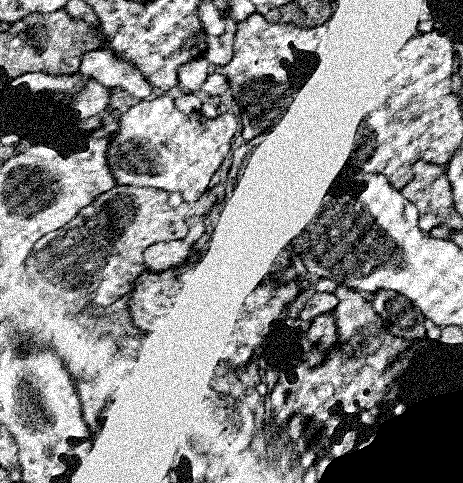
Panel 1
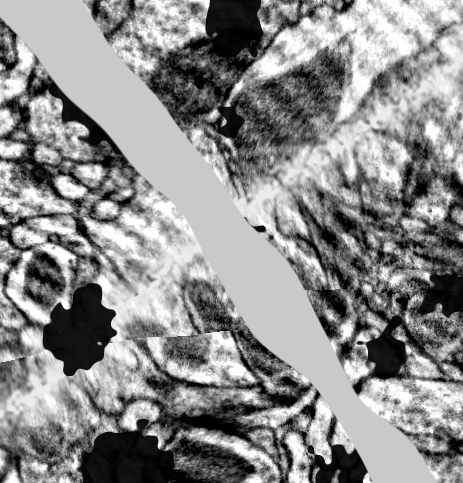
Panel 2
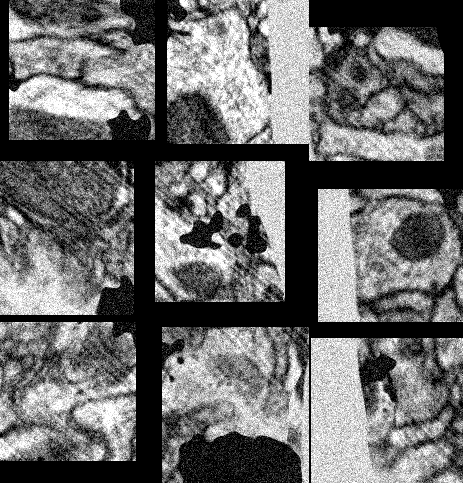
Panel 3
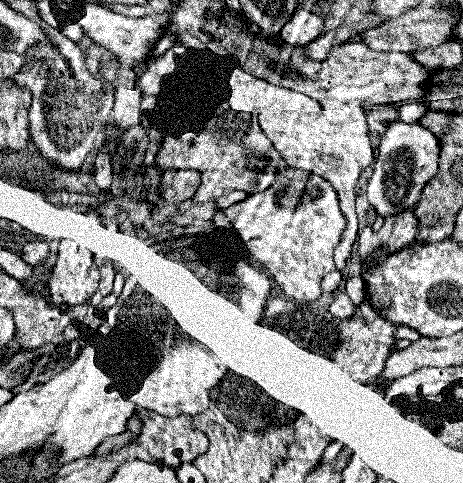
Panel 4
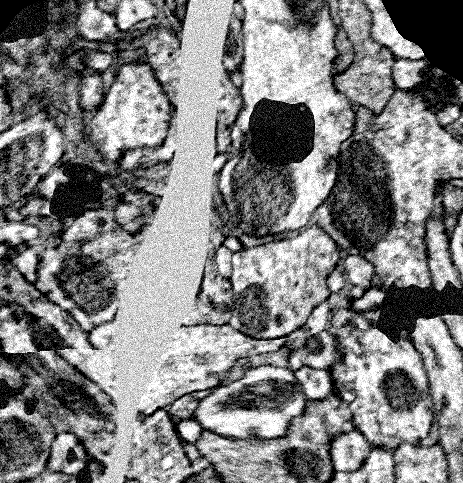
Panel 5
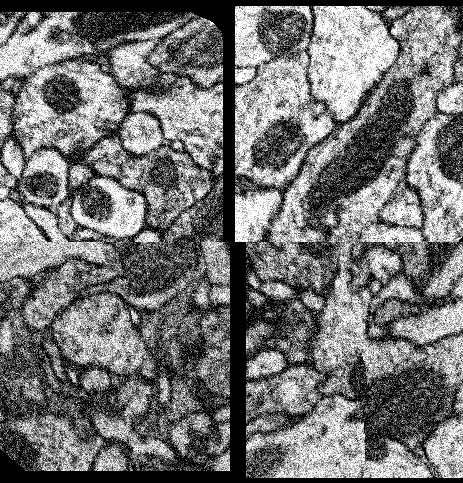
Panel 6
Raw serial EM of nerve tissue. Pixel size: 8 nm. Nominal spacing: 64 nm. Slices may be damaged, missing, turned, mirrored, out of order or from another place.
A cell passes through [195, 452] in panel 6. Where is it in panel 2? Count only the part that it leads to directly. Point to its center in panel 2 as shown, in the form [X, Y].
[373, 242]

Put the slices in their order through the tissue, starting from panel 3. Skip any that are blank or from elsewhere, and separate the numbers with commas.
3, 1, 2, 4, 5, 6

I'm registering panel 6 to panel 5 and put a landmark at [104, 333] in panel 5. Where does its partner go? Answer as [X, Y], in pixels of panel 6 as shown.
[338, 113]

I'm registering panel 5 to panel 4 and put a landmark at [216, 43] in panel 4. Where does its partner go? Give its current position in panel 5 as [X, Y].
[55, 337]

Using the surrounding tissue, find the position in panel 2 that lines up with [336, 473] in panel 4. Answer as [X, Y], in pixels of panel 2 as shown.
[107, 11]

